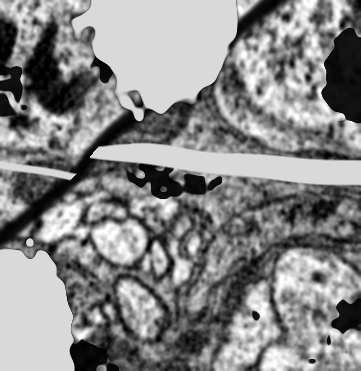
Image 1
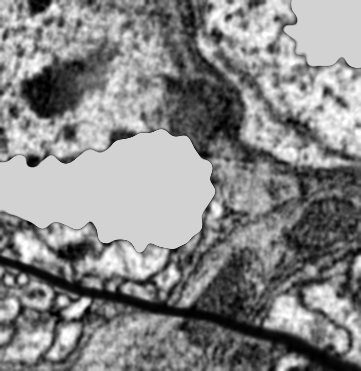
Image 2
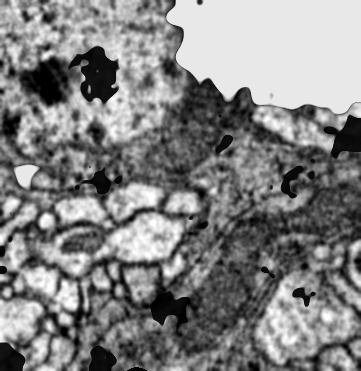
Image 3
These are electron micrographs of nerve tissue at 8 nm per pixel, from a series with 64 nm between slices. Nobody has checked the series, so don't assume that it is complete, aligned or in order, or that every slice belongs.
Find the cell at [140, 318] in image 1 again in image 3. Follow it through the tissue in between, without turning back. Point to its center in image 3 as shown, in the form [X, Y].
[144, 282]

